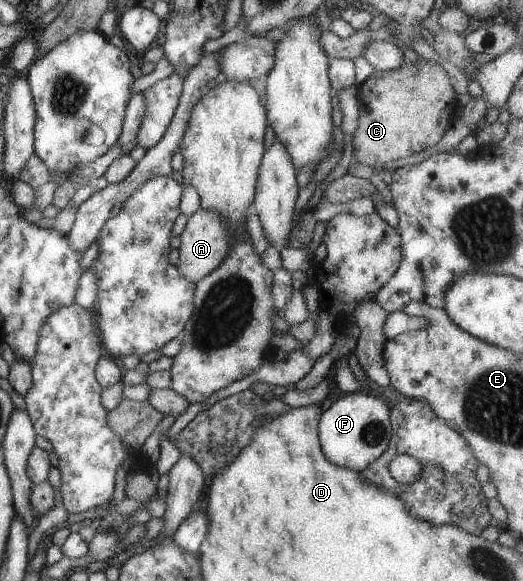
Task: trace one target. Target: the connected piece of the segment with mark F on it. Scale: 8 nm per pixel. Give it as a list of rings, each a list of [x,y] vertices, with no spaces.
[[[352,392],[338,397],[330,407],[319,415],[317,436],[324,457],[338,467],[361,472],[374,463],[388,445],[392,435],[389,408],[368,393]]]

